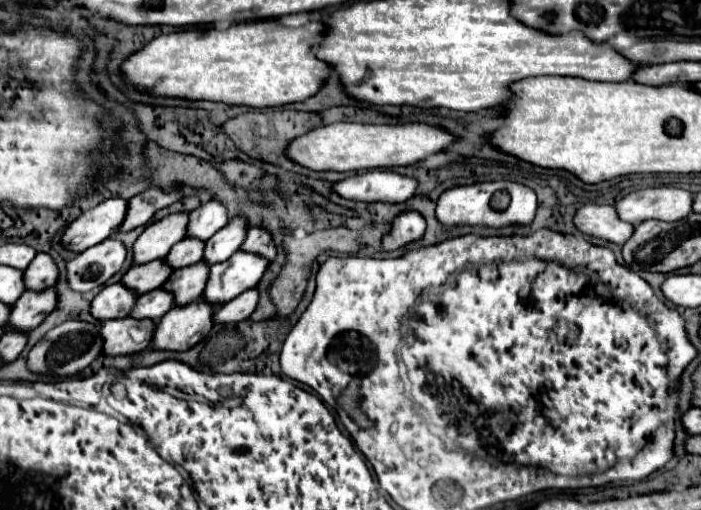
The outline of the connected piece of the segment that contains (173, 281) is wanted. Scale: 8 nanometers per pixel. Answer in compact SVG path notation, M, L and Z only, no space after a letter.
M199 261L197 265L175 269L163 283L163 289L175 293L175 305L187 305L203 295L207 279L209 279L209 265L205 265L205 261Z

